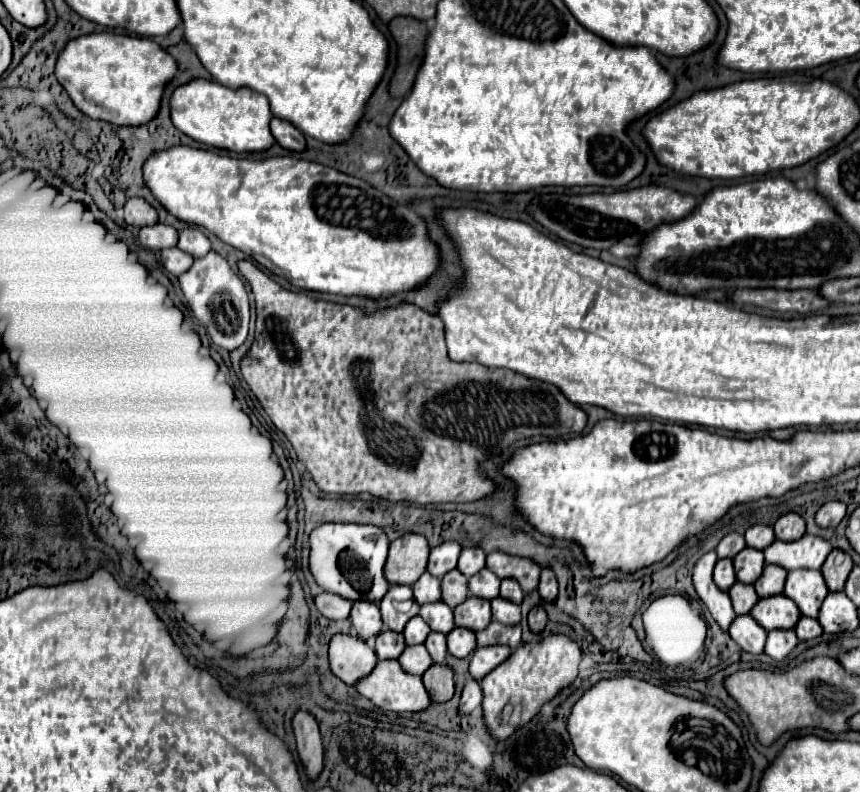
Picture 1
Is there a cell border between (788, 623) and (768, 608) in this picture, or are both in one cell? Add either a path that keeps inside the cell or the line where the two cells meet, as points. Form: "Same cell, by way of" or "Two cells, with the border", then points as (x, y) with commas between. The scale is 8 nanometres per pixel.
Same cell, by way of (764, 616), (766, 608)

